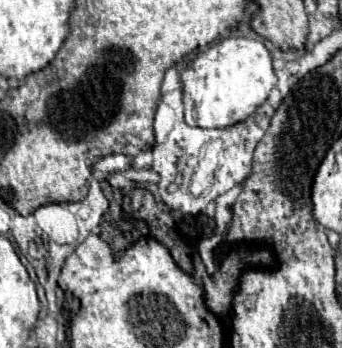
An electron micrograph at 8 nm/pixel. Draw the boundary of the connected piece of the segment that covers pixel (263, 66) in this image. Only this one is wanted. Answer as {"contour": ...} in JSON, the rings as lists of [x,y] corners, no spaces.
{"contour":[[[249,23],[241,25],[234,30],[236,29],[239,29],[242,32],[242,36],[230,36],[230,38],[218,40],[216,44],[212,44],[212,46],[210,46],[210,50],[208,50],[208,52],[198,54],[198,56],[196,56],[196,58],[188,64],[188,68],[182,72],[182,86],[184,86],[184,114],[186,114],[186,124],[188,124],[188,126],[200,126],[200,128],[228,128],[228,126],[234,126],[234,124],[238,124],[238,122],[242,122],[242,120],[246,120],[250,114],[254,114],[254,110],[256,110],[260,104],[264,104],[264,100],[268,98],[270,90],[276,86],[276,74],[274,74],[274,70],[272,70],[272,56],[270,56],[270,52],[268,52],[267,47],[269,44],[265,43],[266,40],[261,36],[261,42],[260,40],[256,40],[256,38],[244,38],[247,31],[251,29]]]}

